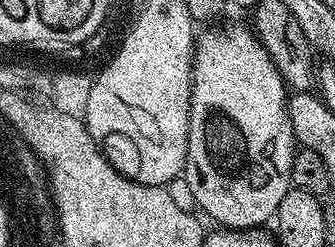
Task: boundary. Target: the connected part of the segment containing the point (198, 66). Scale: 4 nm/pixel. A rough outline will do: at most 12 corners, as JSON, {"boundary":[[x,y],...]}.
{"boundary":[[254,28],[198,38],[196,206],[257,229],[292,189],[289,90]]}

